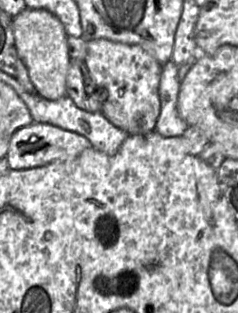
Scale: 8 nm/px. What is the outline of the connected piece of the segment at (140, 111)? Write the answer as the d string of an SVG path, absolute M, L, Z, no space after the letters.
M107 39L88 41L88 52L84 64L97 87L108 90L109 95L102 102L103 115L116 127L129 135L147 134L155 130L161 110L159 85L163 65L138 45L129 45Z

